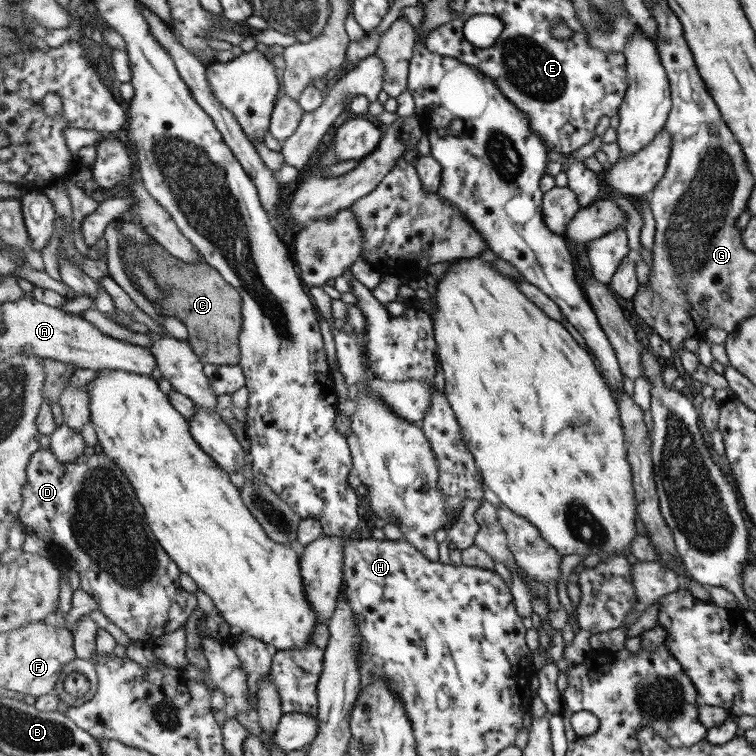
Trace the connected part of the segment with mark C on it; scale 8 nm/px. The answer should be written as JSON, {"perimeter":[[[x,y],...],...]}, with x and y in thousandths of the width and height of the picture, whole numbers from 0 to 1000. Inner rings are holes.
{"perimeter":[[[176,321],[167,323],[163,327],[161,341],[163,354],[167,349],[177,349],[177,347],[188,347],[196,344],[196,358],[206,374],[214,384],[220,393],[208,399],[200,399],[205,410],[210,410],[212,417],[230,418],[238,422],[239,427],[249,435],[249,454],[262,467],[263,474],[269,481],[288,481],[288,483],[310,483],[319,479],[317,462],[317,442],[321,437],[321,414],[320,414],[320,392],[319,388],[303,373],[299,368],[275,347],[263,345],[262,348],[251,348],[243,345],[241,341],[229,339],[216,324],[201,324],[192,321],[188,327],[180,327]]]}

